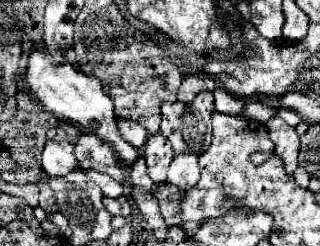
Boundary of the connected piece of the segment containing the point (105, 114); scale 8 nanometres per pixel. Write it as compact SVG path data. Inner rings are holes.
M43 41L31 43L27 51L23 49L21 53L27 57L27 71L25 71L25 83L29 91L39 99L43 109L57 119L65 119L73 125L77 125L81 131L87 131L91 135L97 135L101 141L107 141L119 155L121 163L125 167L131 167L139 159L139 149L127 143L117 129L117 117L113 113L113 101L103 93L101 81L97 77L85 75L83 71L75 69L63 55L63 61L57 63L51 53L47 53L47 45Z

